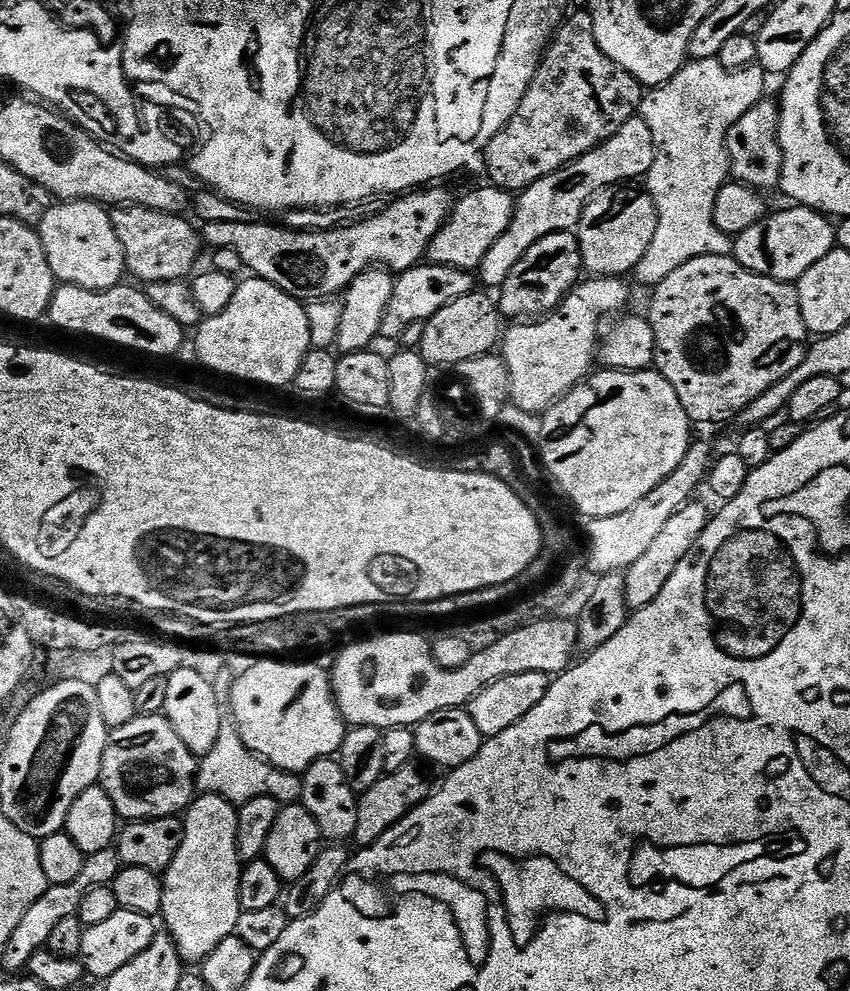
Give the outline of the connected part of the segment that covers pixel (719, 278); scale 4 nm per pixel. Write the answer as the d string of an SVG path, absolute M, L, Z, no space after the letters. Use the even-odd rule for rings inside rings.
M732 256L694 258L690 262L678 266L678 270L674 270L674 274L666 277L661 284L655 285L653 292L656 293L653 294L652 301L648 304L646 318L654 330L654 342L656 343L655 367L660 375L666 378L666 382L670 382L670 386L674 386L674 394L678 394L678 402L682 402L682 410L686 410L688 419L692 421L693 425L720 424L723 420L735 421L744 409L752 405L754 398L758 398L766 390L770 390L770 386L774 386L779 380L786 378L790 374L790 370L794 370L802 362L806 345L810 340L810 333L808 327L802 322L800 299L795 287L790 284L783 284L781 280L771 280L765 276L754 274L741 266Z

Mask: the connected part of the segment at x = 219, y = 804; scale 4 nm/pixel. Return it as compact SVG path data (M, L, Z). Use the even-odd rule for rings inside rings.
M200 794L186 809L184 837L174 862L162 873L164 893L160 916L172 937L181 961L200 966L227 936L235 933L241 913L238 882L242 861L236 849L237 805L214 794Z

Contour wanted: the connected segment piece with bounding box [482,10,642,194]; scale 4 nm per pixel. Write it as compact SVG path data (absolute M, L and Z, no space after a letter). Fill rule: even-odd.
M587 10L574 12L552 37L548 51L538 66L538 74L534 74L534 82L530 82L526 98L522 98L522 106L518 106L518 114L514 114L507 126L484 146L482 160L492 179L489 181L506 192L519 194L534 182L577 160L579 156L585 156L591 148L597 148L603 140L610 139L627 120L633 119L640 111L642 85L629 72L606 58L594 38L592 13Z

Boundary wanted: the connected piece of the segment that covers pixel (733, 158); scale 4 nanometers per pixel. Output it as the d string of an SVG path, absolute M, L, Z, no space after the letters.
M765 98L759 100L734 126L730 126L728 135L728 166L733 181L741 184L749 184L765 194L770 190L779 189L782 178L782 146L778 138L778 126L780 125L780 105L775 99Z

